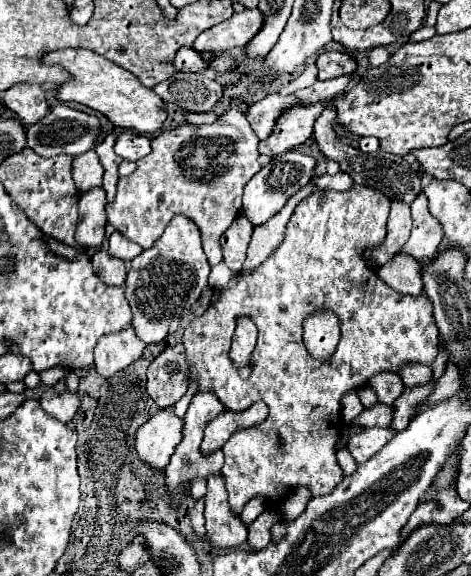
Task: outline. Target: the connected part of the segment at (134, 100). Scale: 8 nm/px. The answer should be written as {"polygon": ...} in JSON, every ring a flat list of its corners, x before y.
{"polygon":[[60,49,42,55,42,63,46,65,60,65,70,73,70,79,56,89,58,101,76,101,88,105,102,115,106,115,114,127,120,129,134,129,138,133,154,133,160,131,166,111,164,101,148,87,144,87,136,75,130,71,106,61,106,57,96,55,88,49]]}

